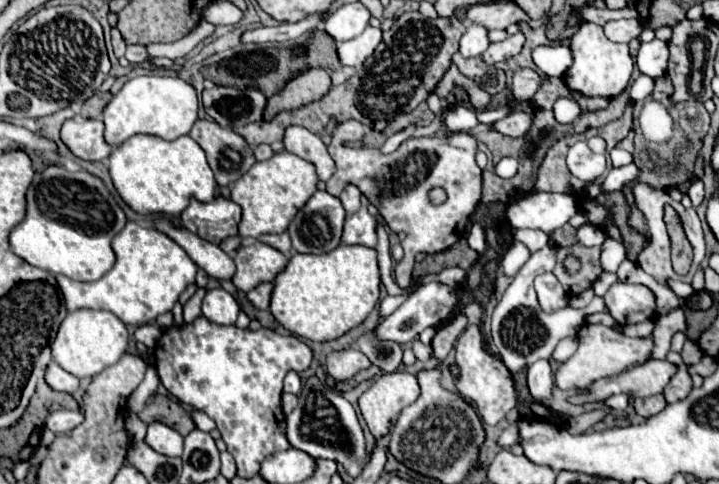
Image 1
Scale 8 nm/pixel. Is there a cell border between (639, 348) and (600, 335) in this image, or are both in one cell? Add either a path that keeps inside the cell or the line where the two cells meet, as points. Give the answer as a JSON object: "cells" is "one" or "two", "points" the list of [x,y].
{"cells":"one","points":[[598,340]]}

